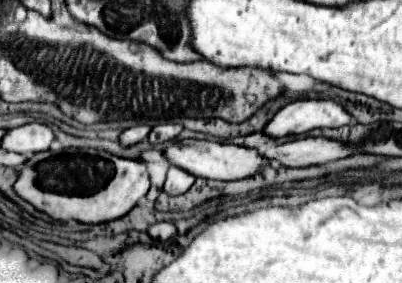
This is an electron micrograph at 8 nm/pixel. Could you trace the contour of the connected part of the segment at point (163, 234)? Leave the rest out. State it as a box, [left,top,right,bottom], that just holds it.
[148,223,178,241]

